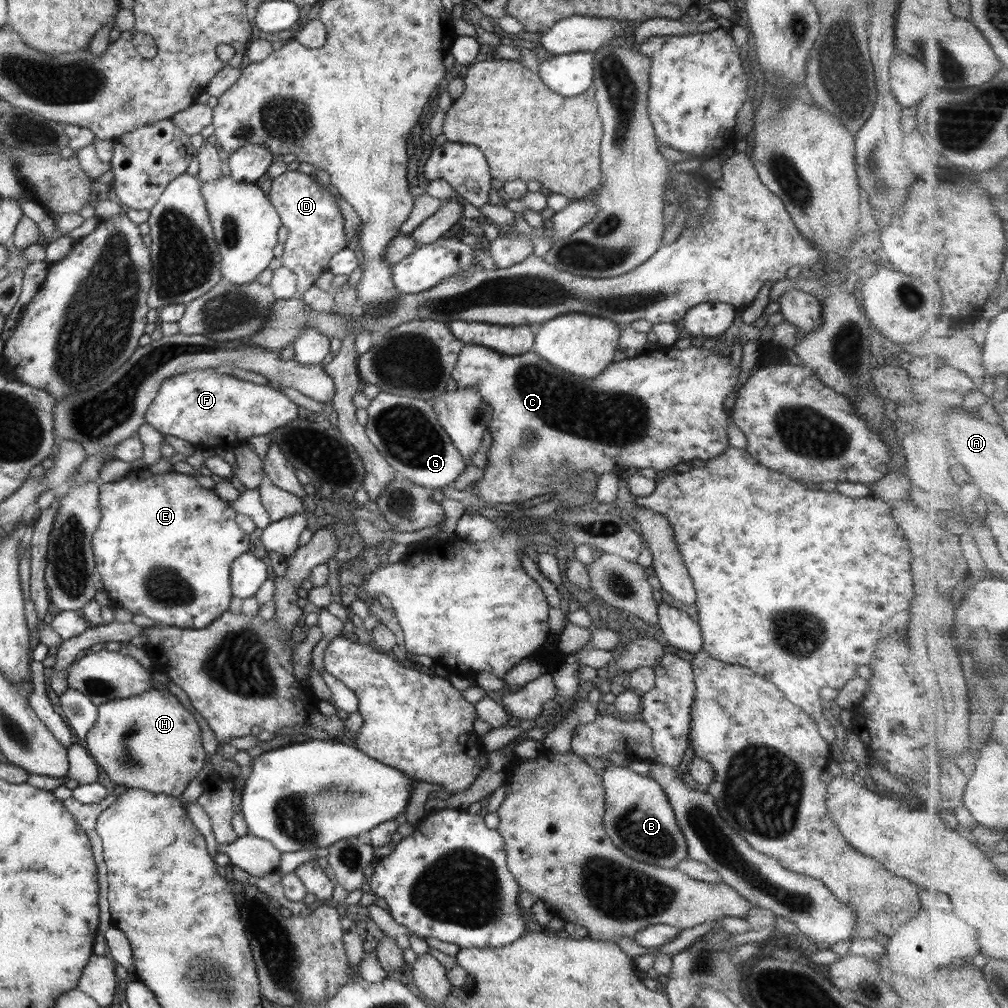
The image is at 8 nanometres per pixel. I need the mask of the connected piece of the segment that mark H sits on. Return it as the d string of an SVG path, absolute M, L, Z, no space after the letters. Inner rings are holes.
M157 689L141 692L137 696L125 699L113 699L97 706L97 720L84 738L87 746L87 758L93 759L97 766L114 782L118 790L139 788L154 794L165 794L179 798L185 786L189 784L203 768L205 751L201 747L200 728L189 710L183 708L171 693Z

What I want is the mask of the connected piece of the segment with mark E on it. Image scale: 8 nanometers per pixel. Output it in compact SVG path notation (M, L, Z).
M145 468L129 472L121 480L98 485L100 520L91 539L94 568L108 600L131 614L151 618L157 626L201 629L227 611L231 600L230 567L249 547L249 538L234 522L234 511L211 489L201 487L189 474L165 471L153 474Z

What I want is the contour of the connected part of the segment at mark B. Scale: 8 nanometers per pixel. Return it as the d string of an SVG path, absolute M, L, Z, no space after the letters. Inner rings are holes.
M611 764L598 775L604 788L603 828L613 846L637 862L675 869L675 865L687 857L687 846L659 784L627 767Z

